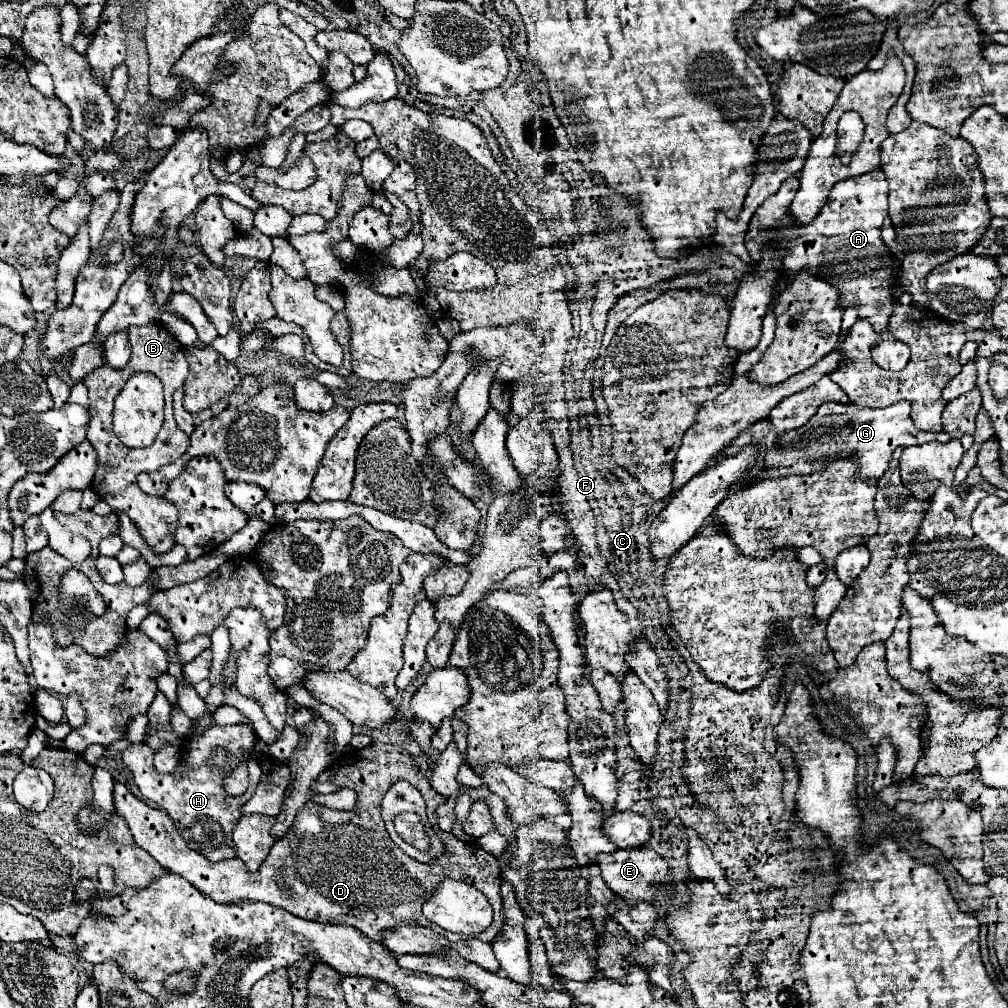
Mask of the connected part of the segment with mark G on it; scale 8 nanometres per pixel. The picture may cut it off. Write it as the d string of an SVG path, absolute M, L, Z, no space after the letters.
M898 401L890 407L884 409L862 409L856 405L842 405L842 403L824 403L816 417L830 417L830 429L826 435L820 437L810 437L810 439L802 439L800 443L796 443L794 447L784 447L782 451L774 447L776 441L776 433L770 421L758 421L754 425L750 425L748 429L744 429L726 449L724 455L736 455L744 445L748 443L760 443L760 455L756 455L758 463L756 467L748 473L746 483L740 483L740 487L748 487L756 481L762 479L774 479L774 477L784 477L790 473L796 475L808 475L808 471L816 471L820 467L824 467L824 463L832 463L832 459L846 459L848 455L854 455L856 463L860 465L860 477L862 479L880 479L880 475L884 475L884 471L888 469L888 463L892 459L892 453L896 447L910 447L910 445L924 445L930 441L939 441L947 443L951 440L951 436L946 432L938 433L922 433L914 427L914 421L910 417L912 405L908 401Z

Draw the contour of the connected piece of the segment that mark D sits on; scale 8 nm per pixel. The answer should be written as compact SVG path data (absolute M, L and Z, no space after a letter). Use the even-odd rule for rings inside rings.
M372 743L370 747L362 749L362 751L344 751L316 781L312 787L316 793L336 793L340 789L352 789L358 795L356 807L352 811L338 811L338 809L328 809L324 805L318 805L314 801L308 801L296 815L294 825L290 827L290 831L286 833L286 837L282 837L280 841L276 841L268 853L268 857L264 859L264 863L260 865L260 869L256 873L248 873L244 867L242 859L230 859L230 861L222 861L222 863L210 863L208 859L204 859L204 855L192 851L188 847L188 843L184 843L184 837L176 831L172 819L168 817L166 811L162 809L152 809L150 805L146 805L144 801L136 799L126 785L116 783L114 785L114 805L116 811L126 819L134 841L138 843L138 847L142 847L144 851L148 851L164 869L184 877L188 883L192 883L196 889L204 891L208 897L212 897L216 903L244 903L244 901L262 901L274 907L282 907L284 911L308 919L308 921L316 921L316 923L330 923L330 925L348 925L348 927L356 927L362 933L366 933L370 939L376 939L376 943L384 943L382 941L382 931L390 931L400 927L402 923L418 923L422 927L430 927L436 933L442 933L446 937L446 931L440 929L438 925L430 923L424 915L422 915L422 905L426 903L428 895L432 895L432 891L436 891L436 887L440 885L440 879L452 877L452 879L460 879L460 881L468 881L468 885L476 887L478 891L482 891L486 895L486 899L490 901L490 905L494 909L500 909L502 905L502 895L500 895L500 885L502 885L502 871L496 863L496 857L486 853L480 847L474 847L472 843L462 843L460 839L456 839L451 832L443 832L436 823L436 807L446 803L446 799L442 795L438 795L428 779L416 771L416 765L412 761L412 757L398 745L384 745L384 743ZM396 781L408 781L412 783L424 797L427 805L427 816L432 819L429 822L433 831L438 837L443 838L443 843L449 853L444 854L442 859L436 859L430 865L418 863L414 859L410 859L408 855L404 855L400 851L400 847L394 847L394 843L390 841L382 815L380 815L380 803L388 791L388 787L392 787L392 783Z

